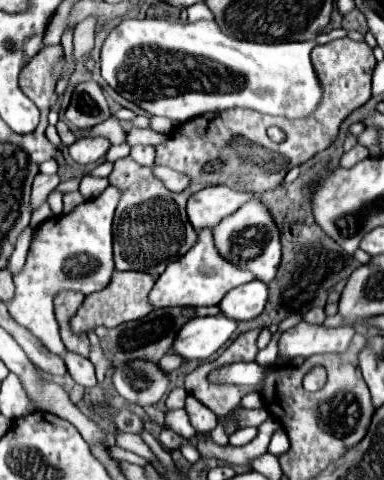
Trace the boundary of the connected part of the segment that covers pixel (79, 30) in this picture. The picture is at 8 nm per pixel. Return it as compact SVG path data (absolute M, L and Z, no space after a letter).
M90 16L88 20L82 20L74 28L74 56L76 56L76 60L86 56L90 52L90 48L94 46L94 24L96 24L96 20L92 20L92 16Z

